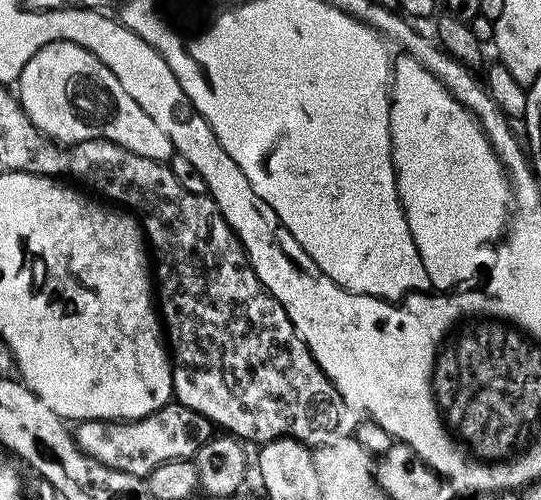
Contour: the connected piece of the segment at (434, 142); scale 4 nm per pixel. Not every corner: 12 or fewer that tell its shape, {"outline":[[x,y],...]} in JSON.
{"outline":[[392,62],[398,199],[431,287],[503,237],[510,181],[478,121]]}

